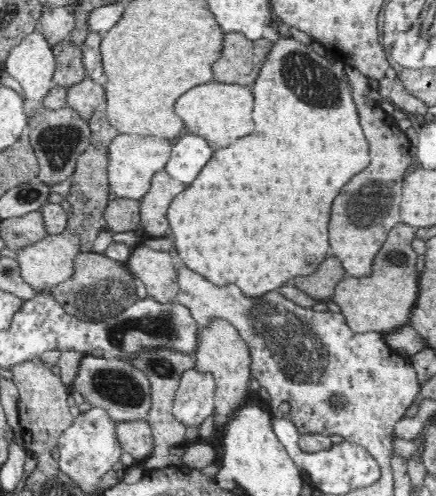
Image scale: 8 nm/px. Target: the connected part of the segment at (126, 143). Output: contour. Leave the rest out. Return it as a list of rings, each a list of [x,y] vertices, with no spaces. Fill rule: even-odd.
[[[119,134],[111,140],[107,148],[107,177],[109,188],[115,192],[117,197],[131,198],[140,200],[142,195],[149,190],[150,179],[153,178],[155,171],[164,171],[165,164],[161,162],[161,154],[172,148],[173,143],[170,140],[157,138],[155,135],[139,136],[129,134]]]

